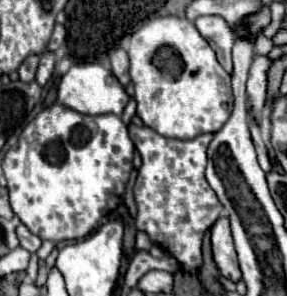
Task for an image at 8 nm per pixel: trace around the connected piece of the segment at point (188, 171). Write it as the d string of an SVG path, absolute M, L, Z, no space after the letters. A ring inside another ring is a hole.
M129 125L129 137L135 143L135 149L141 155L141 167L137 171L137 181L133 185L133 199L137 205L137 217L135 217L135 227L139 231L145 231L153 243L165 247L165 251L169 255L173 255L181 269L185 271L197 271L201 267L201 241L205 231L217 221L219 213L221 213L221 203L215 195L215 191L209 187L207 179L205 179L205 163L207 163L207 145L211 143L213 135L205 133L205 135L197 135L195 139L189 141L181 141L181 139L167 139L159 133L155 133L153 129L145 127L145 125Z

